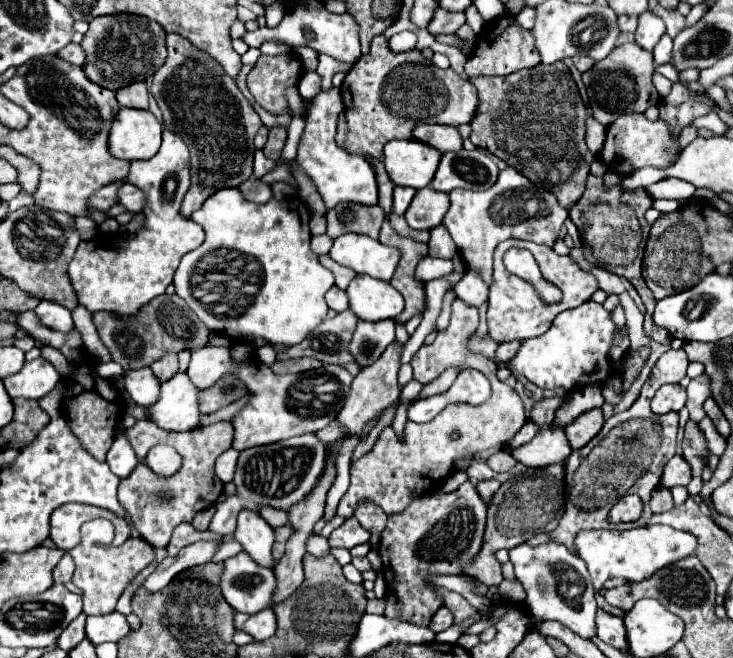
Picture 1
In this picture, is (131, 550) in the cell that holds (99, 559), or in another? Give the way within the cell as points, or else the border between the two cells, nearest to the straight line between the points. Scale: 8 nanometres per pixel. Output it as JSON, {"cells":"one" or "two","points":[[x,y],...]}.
{"cells":"one","points":[[115,559]]}

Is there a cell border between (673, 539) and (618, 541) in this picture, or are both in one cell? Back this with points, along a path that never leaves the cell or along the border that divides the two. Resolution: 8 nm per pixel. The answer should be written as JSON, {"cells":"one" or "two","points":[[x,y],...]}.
{"cells":"one","points":[[646,539]]}

